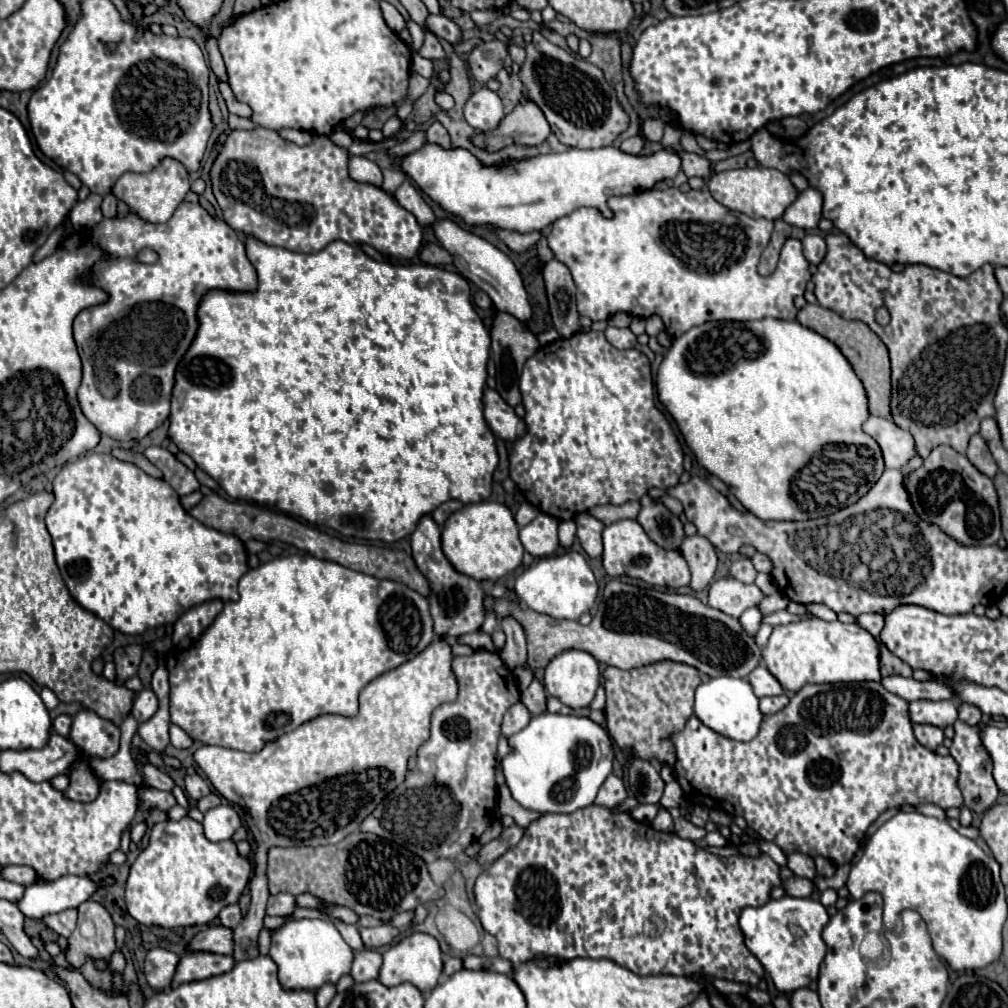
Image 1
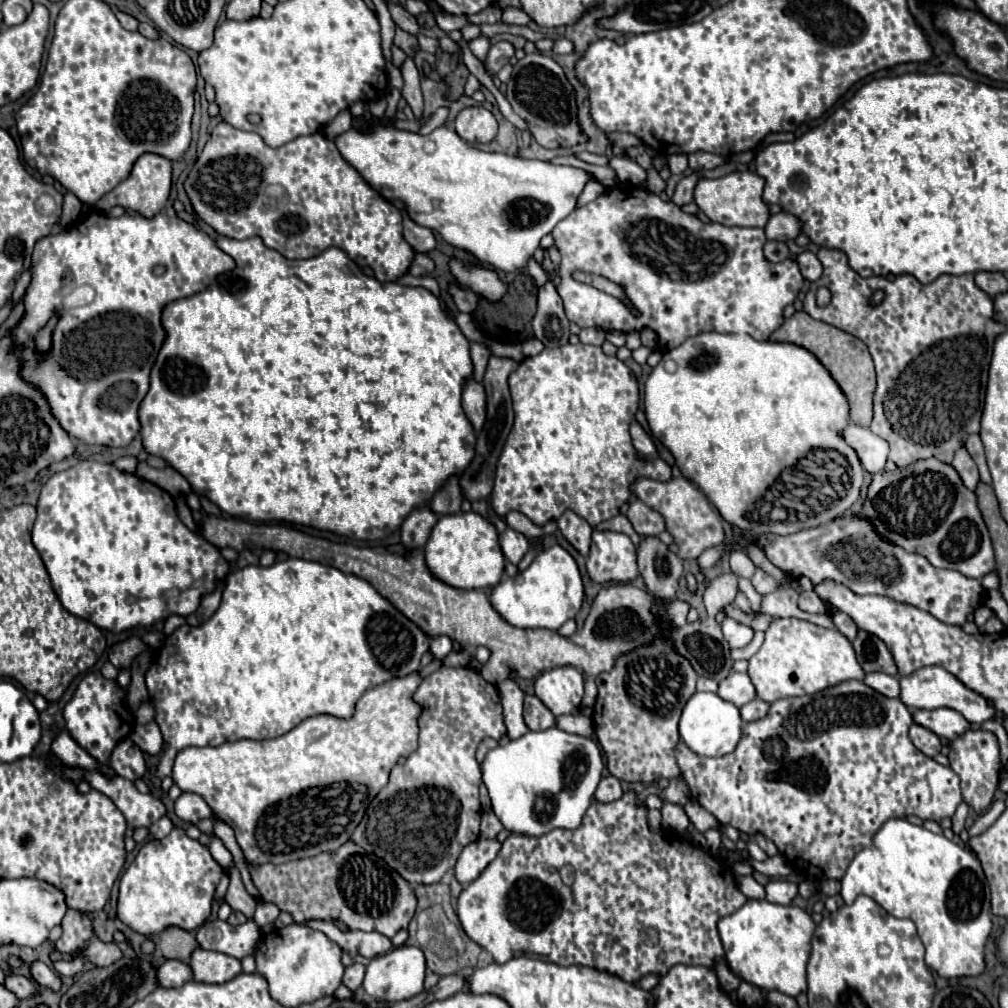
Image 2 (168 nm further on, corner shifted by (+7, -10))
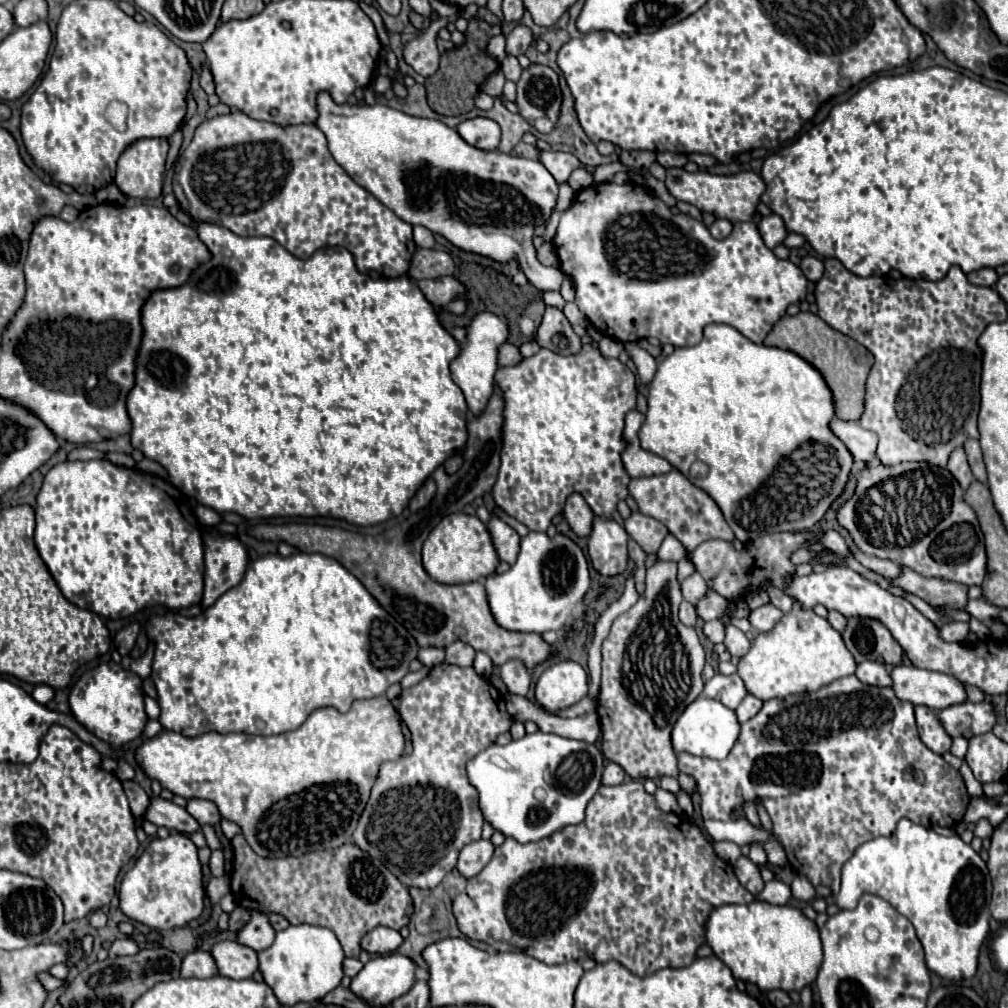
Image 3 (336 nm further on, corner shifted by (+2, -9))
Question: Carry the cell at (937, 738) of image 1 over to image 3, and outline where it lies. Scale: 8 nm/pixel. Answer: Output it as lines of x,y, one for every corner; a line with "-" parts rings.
916,706
916,722
922,742
936,754
944,754
950,750
952,738
946,734
944,726
938,722
938,714
928,706

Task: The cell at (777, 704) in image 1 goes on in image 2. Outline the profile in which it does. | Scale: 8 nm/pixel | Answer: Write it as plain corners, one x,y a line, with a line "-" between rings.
753,699
741,707
743,721
757,721
757,719
763,719
767,713
769,713
769,705
761,699

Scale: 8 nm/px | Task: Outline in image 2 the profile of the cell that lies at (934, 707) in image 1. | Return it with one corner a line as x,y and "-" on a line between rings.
917,709
913,711
913,721
929,731
933,731
937,737
947,737
947,739
955,739
959,737
965,729
969,729
969,721
953,711
953,709
933,709
933,711
927,711
927,709

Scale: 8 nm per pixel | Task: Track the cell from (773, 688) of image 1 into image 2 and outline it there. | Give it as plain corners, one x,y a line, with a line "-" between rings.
731,673
725,681
719,683
717,691
723,699
735,703
737,707
743,707
745,703
753,701
757,697
757,691
749,679
747,673

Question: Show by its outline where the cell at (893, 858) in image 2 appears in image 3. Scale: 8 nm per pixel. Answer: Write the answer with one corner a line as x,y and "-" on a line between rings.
902,818
896,824
892,836
878,836
864,842
844,864
842,886
836,894
836,904
840,910
852,910
862,894
876,894
884,898
916,928
916,936
924,948
928,970
944,980
962,980
976,974
978,952
990,928
990,912
986,906
990,892
992,882
986,862
980,858
978,852
972,850
972,846
964,844
960,836
940,836
932,828
924,828
910,822
908,818

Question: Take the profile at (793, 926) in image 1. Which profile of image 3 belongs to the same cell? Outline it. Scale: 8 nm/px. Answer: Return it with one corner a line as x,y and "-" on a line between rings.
760,900
744,906
718,906
706,918
704,936
706,944
732,970
734,978
752,982
764,992
776,988
800,992
816,980
822,964
818,926
792,906
774,906

